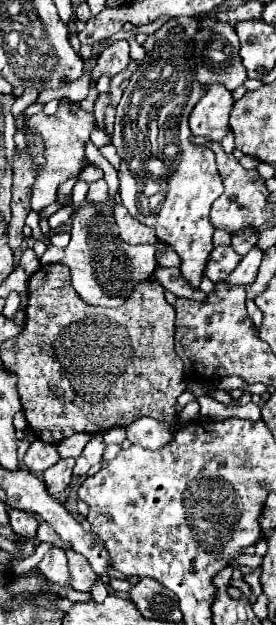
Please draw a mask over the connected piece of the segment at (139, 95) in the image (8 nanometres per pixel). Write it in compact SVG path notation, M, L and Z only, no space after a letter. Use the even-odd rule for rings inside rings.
M173 17L153 33L155 47L149 51L149 59L143 65L139 65L139 69L131 75L129 85L123 91L121 103L117 105L111 141L121 157L119 167L121 203L137 221L153 227L157 239L163 239L175 249L175 253L181 257L181 275L193 287L199 287L207 257L213 249L211 237L215 227L209 219L209 211L213 201L223 193L223 179L219 179L215 153L209 147L191 143L193 135L189 129L189 113L199 101L199 97L203 97L205 93L205 85L201 85L195 79L195 57L193 57L195 43L191 43L193 39L191 35L195 35L195 31L201 31L201 21L197 17ZM145 179L157 181L159 193L143 195Z

